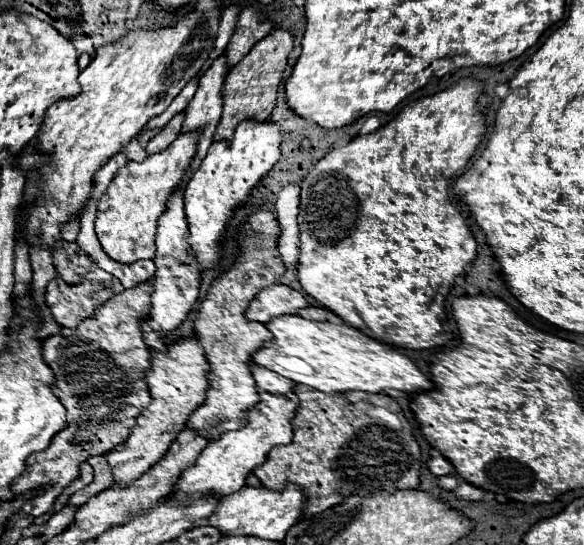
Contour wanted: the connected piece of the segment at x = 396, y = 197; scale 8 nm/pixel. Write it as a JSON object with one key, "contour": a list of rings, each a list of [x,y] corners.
{"contour":[[[467,77],[457,81],[445,91],[439,91],[435,95],[421,97],[417,101],[407,103],[387,125],[379,127],[373,133],[357,135],[351,139],[345,147],[331,149],[321,161],[317,161],[309,175],[301,183],[301,205],[299,205],[299,231],[301,231],[301,255],[297,265],[297,277],[301,287],[317,299],[321,305],[325,305],[329,311],[337,313],[345,323],[361,329],[363,333],[371,335],[377,341],[383,341],[387,345],[395,347],[409,347],[409,349],[431,349],[441,347],[451,339],[451,329],[445,317],[445,297],[455,281],[457,275],[465,271],[465,267],[475,259],[475,235],[471,227],[467,225],[467,215],[461,211],[461,207],[451,197],[451,179],[453,175],[467,165],[467,161],[473,157],[477,145],[485,137],[485,109],[479,105],[479,99],[483,97],[483,81]]]}

